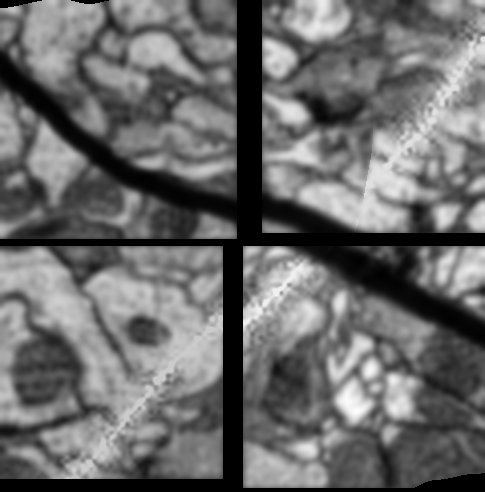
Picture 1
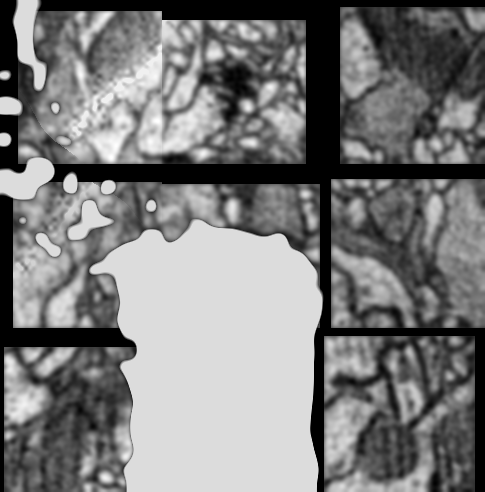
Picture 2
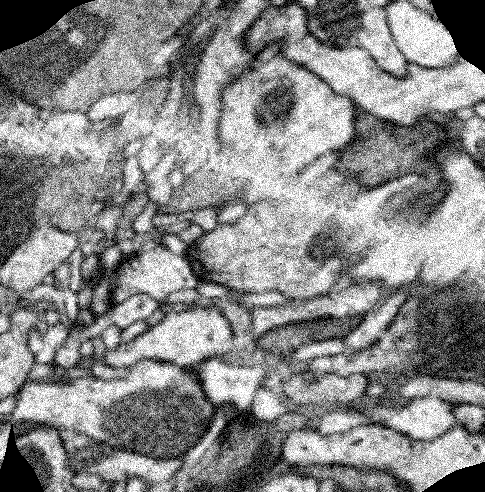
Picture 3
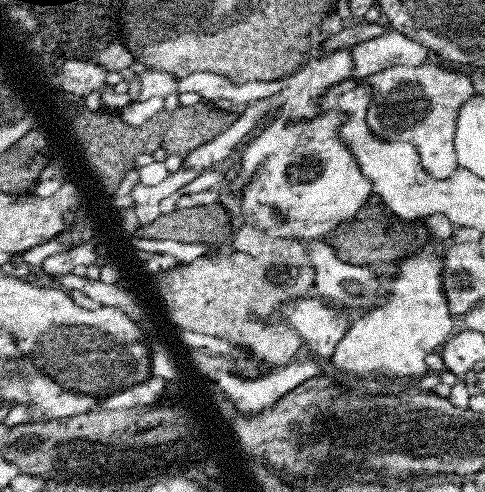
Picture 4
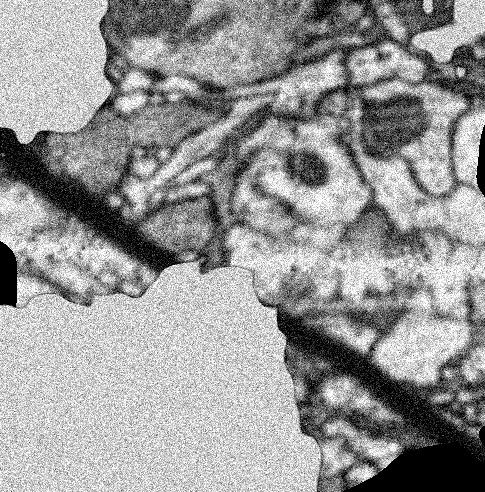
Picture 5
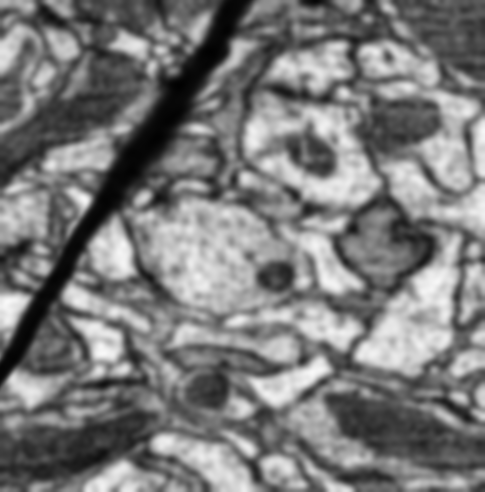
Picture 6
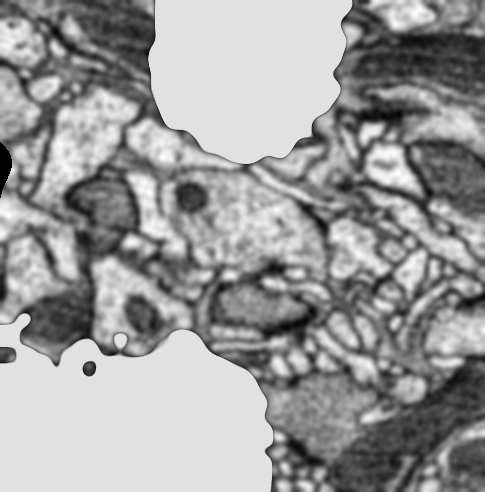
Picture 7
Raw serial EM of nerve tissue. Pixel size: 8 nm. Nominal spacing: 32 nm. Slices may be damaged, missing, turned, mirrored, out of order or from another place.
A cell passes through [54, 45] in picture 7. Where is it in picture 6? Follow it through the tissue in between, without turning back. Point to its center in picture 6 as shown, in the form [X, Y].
[458, 397]

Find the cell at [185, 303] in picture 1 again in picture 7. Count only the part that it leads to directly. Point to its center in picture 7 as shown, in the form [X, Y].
[132, 318]

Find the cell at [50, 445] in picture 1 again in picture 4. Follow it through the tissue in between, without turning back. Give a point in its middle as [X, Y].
[371, 57]

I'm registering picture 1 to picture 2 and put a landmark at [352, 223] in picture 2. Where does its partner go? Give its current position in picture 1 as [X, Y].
[290, 316]

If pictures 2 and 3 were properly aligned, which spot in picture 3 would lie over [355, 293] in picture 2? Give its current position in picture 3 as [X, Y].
[239, 76]

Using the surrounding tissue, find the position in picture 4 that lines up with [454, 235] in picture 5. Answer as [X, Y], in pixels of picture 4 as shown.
[455, 218]

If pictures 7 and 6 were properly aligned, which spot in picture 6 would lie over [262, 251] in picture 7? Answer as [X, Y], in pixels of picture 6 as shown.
[180, 218]

